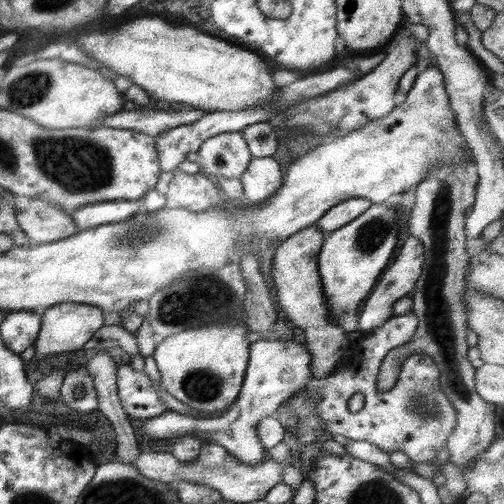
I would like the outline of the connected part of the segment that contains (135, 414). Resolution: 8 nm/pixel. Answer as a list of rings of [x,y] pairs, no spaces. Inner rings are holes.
[[[130,364],[117,368],[116,392],[124,413],[136,423],[169,411],[156,392],[154,382],[146,372],[132,369]]]

